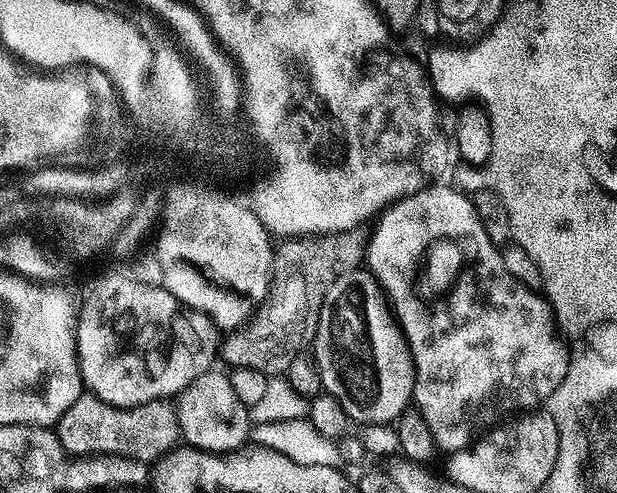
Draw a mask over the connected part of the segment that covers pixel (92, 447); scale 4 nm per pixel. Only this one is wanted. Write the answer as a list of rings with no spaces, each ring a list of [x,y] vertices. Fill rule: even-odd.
[[[81,395],[54,426],[64,453],[72,458],[93,455],[125,455],[148,463],[160,461],[180,444],[179,420],[170,400],[150,401],[137,407],[113,407],[90,395]]]

